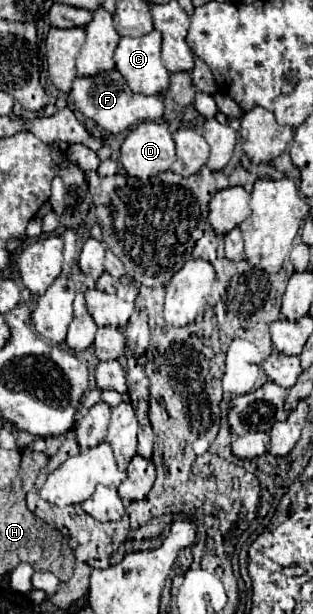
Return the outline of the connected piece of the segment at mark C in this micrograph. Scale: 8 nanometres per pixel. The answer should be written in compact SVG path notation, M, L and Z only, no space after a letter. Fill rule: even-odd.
M151 31L143 37L121 37L117 49L115 49L115 63L117 71L125 77L129 89L133 93L141 95L161 95L169 87L169 73L161 63L161 33Z

